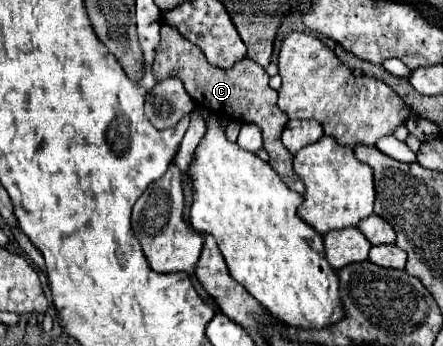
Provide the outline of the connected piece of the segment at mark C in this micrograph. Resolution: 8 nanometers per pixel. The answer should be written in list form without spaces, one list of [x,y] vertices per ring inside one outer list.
[[[163,23],[161,25],[161,43],[157,47],[153,71],[155,71],[155,77],[179,77],[185,85],[185,91],[191,95],[191,99],[195,101],[197,107],[203,107],[205,111],[211,111],[217,117],[225,115],[239,123],[259,125],[263,131],[263,139],[265,139],[265,151],[269,153],[269,165],[281,175],[281,179],[285,181],[285,185],[291,191],[297,191],[301,195],[305,193],[303,181],[293,171],[293,155],[291,153],[297,153],[301,147],[319,141],[319,137],[323,135],[323,127],[317,121],[289,121],[289,117],[277,107],[277,91],[273,91],[269,87],[269,75],[265,73],[265,69],[261,65],[257,65],[253,59],[245,57],[245,59],[237,61],[237,65],[233,65],[231,69],[211,67],[211,63],[205,59],[203,51],[195,43],[189,43],[175,27]]]

